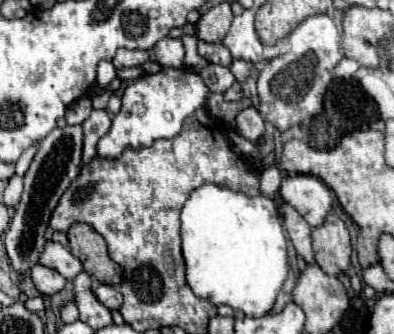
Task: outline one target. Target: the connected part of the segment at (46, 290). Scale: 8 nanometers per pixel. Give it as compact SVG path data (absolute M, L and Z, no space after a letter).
M35 265L31 269L31 277L33 277L35 287L43 295L49 295L49 297L59 293L65 287L65 283L67 283L67 279L61 273L57 273L57 271L49 269L49 267L43 267L43 265Z

